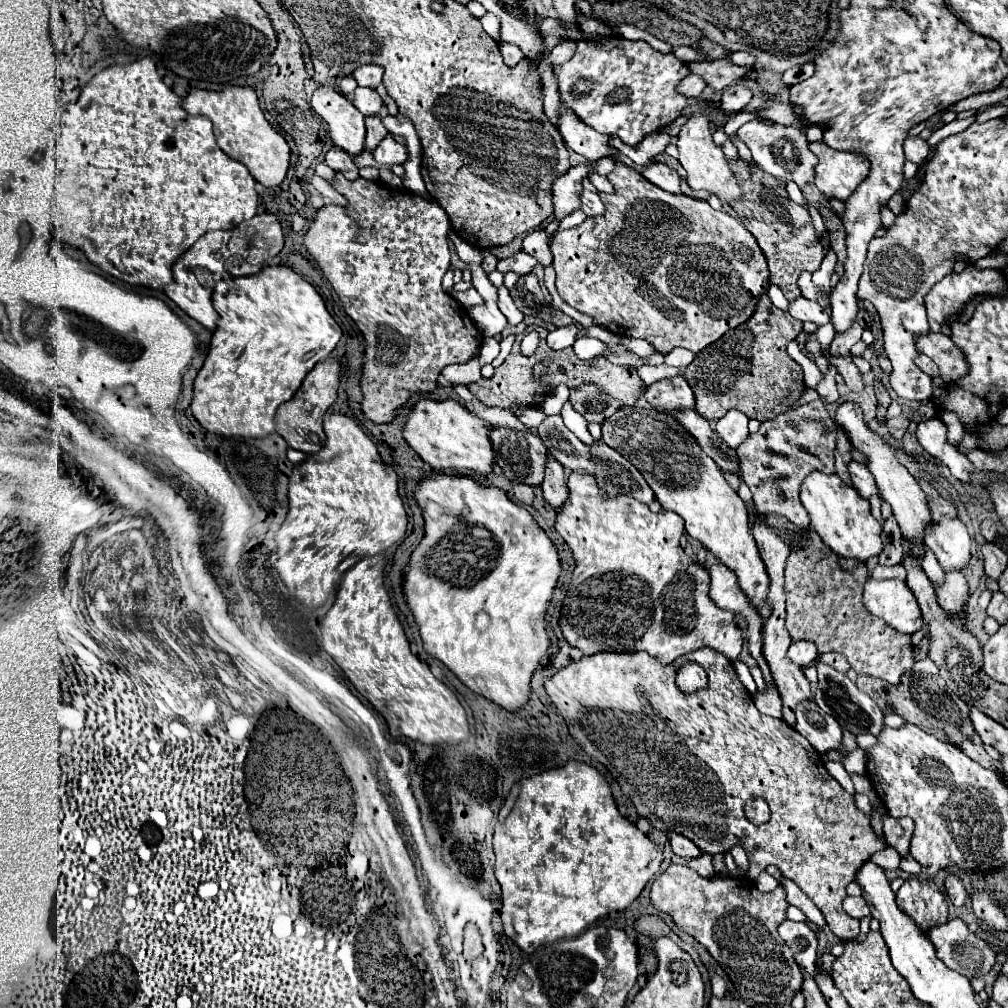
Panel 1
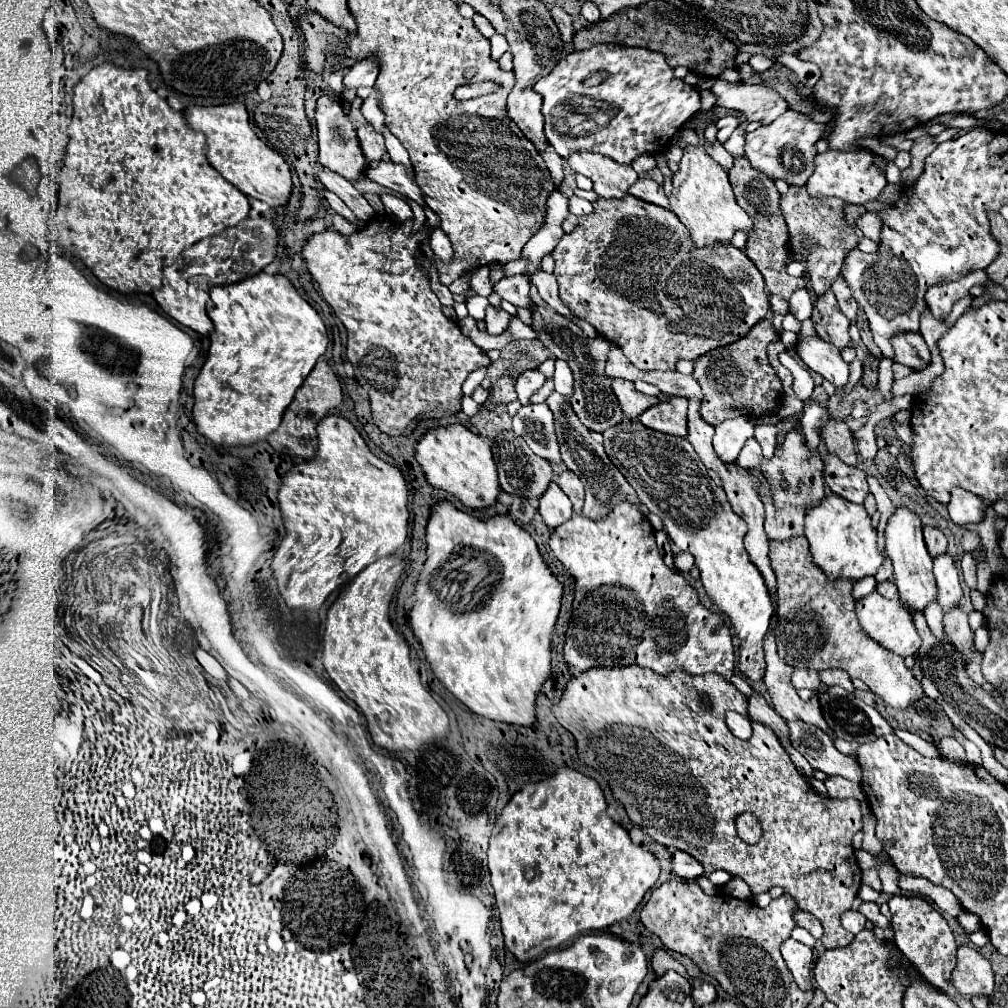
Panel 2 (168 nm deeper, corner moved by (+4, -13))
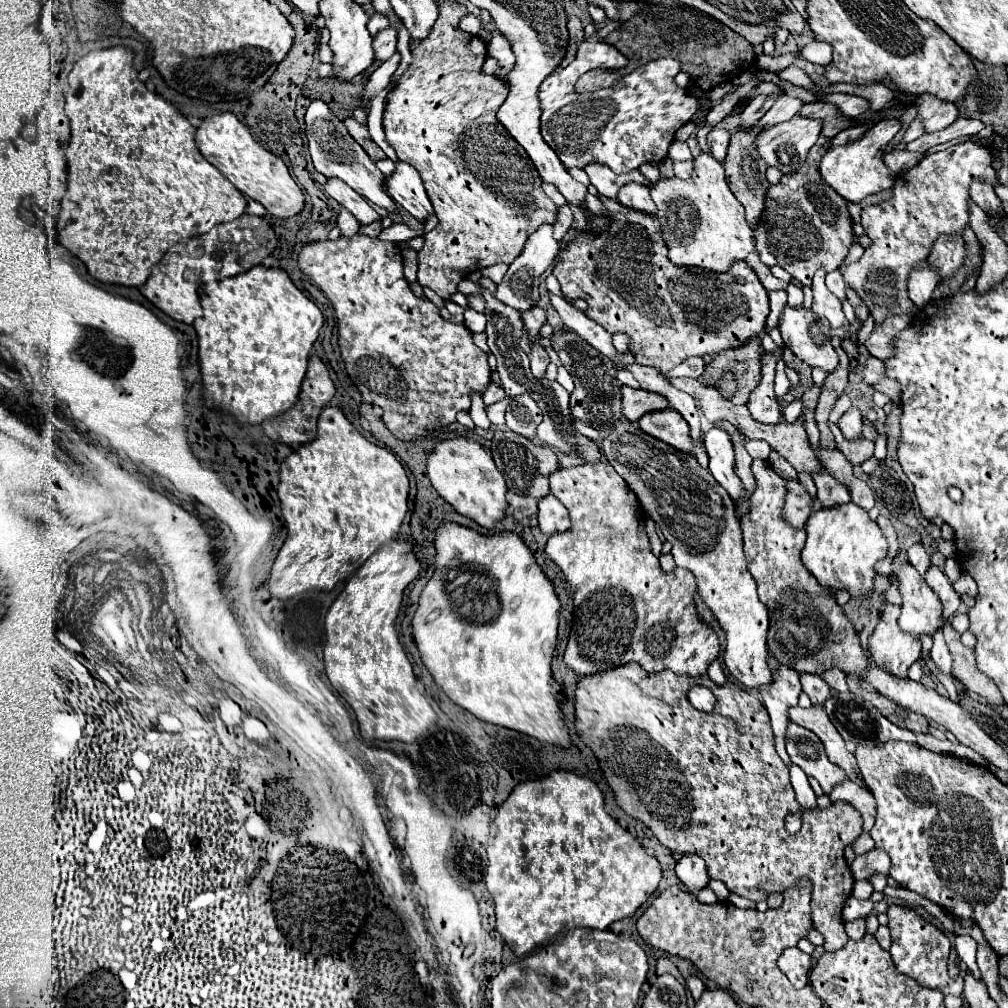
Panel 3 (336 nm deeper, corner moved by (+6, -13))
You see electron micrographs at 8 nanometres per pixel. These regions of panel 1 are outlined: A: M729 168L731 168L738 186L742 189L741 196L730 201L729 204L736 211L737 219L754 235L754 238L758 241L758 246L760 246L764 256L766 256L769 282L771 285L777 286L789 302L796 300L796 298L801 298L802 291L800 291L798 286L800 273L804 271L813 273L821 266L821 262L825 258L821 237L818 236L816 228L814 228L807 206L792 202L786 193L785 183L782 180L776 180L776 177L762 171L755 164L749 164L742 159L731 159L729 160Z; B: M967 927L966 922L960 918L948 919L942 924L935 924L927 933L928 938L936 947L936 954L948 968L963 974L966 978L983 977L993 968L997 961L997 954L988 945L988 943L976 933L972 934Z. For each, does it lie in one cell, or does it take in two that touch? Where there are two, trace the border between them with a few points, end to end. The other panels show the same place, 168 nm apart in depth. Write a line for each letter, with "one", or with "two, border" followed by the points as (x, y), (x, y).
A: one
B: one

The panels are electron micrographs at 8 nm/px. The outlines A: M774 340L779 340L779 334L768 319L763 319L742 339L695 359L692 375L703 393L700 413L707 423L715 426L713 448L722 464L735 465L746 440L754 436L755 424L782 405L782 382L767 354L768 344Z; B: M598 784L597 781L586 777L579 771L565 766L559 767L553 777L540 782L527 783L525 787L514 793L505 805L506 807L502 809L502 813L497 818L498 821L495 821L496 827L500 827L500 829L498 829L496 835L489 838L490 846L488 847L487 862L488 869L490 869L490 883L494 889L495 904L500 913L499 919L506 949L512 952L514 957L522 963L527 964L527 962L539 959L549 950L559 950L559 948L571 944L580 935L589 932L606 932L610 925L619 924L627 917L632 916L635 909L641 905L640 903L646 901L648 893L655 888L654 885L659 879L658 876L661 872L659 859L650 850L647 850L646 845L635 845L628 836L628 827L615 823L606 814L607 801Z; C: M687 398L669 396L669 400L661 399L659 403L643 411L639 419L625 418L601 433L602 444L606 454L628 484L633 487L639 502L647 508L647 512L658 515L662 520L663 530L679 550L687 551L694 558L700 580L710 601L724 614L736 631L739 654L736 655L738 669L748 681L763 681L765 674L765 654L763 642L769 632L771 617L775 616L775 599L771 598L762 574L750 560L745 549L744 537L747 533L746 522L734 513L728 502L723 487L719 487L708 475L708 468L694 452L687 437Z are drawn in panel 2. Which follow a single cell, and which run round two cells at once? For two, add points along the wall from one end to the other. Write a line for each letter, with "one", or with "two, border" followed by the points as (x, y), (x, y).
A: two, border (756, 422), (749, 416), (738, 415), (726, 418), (714, 425)
B: one
C: two, border (638, 420), (647, 427), (684, 438)

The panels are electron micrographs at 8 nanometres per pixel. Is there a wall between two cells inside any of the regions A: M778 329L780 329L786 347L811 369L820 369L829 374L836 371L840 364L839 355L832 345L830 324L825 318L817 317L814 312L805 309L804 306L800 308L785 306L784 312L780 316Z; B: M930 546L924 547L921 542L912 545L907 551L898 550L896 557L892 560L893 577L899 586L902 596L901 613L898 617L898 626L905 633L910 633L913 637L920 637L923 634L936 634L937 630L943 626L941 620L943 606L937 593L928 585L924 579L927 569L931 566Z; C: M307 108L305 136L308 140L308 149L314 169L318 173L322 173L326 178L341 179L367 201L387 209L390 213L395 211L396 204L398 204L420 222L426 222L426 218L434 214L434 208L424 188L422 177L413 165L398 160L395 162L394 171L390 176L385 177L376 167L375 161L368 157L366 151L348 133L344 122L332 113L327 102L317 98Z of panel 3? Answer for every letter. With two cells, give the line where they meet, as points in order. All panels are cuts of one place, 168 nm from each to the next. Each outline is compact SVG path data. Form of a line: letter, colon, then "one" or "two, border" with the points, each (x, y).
A: one
B: two, border (907, 551), (907, 560), (922, 576)
C: two, border (385, 177), (383, 181), (385, 191), (395, 204)

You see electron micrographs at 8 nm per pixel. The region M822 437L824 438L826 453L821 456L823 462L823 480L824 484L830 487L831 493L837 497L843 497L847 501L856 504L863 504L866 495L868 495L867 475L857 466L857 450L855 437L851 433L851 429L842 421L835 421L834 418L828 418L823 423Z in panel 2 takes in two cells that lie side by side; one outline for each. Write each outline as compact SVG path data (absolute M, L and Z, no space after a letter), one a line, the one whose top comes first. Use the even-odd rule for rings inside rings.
M828 418L823 425L822 437L829 452L836 454L845 463L857 466L855 437L848 425L842 421L835 421L834 418Z
M829 450L821 458L824 484L830 487L831 493L852 503L863 504L869 492L866 473L840 460Z

